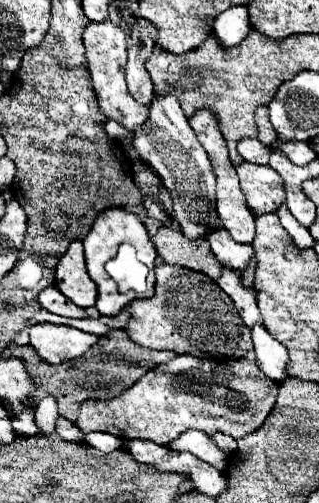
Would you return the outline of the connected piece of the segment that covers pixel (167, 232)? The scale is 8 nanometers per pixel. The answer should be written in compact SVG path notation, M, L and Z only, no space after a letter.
M159 227L159 231L153 235L153 243L159 257L163 257L163 261L169 265L187 267L205 273L211 279L217 279L217 275L221 275L221 265L217 263L217 259L213 259L209 243L205 241L193 243L181 239L175 227Z

